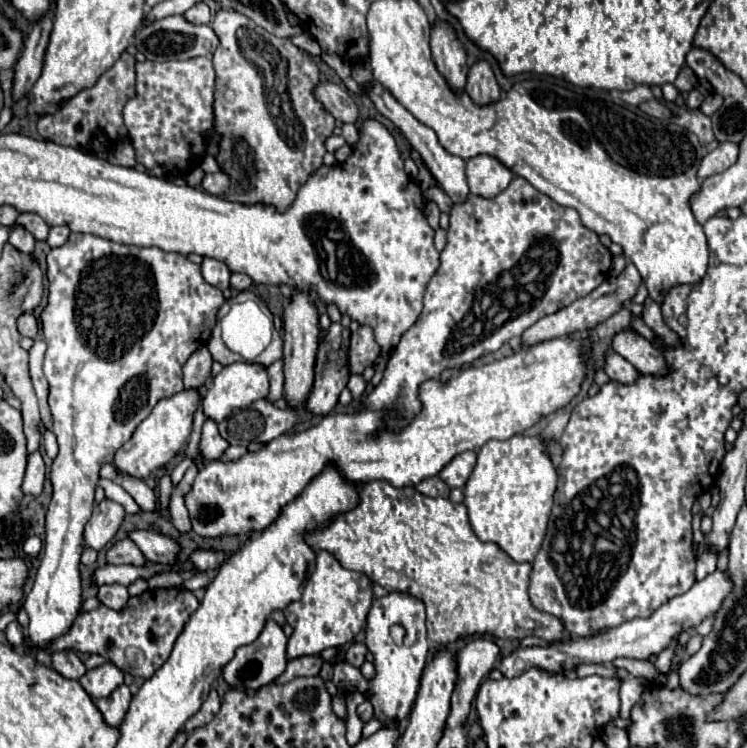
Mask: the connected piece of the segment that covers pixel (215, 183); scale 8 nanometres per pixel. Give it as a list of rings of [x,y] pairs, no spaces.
[[[221,171],[205,175],[203,181],[201,181],[201,187],[211,195],[225,195],[225,191],[229,187],[229,177],[225,173],[221,173]]]

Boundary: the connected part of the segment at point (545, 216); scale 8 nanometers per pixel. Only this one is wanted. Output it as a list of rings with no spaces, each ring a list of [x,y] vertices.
[[[513,177],[509,187],[495,199],[469,195],[465,203],[453,205],[449,217],[447,245],[441,253],[441,267],[427,285],[425,307],[417,323],[393,349],[383,381],[365,397],[367,409],[389,407],[393,415],[401,417],[397,423],[387,421],[395,429],[403,427],[421,409],[417,389],[423,381],[437,379],[445,367],[461,367],[485,353],[497,351],[511,337],[523,335],[523,331],[537,323],[537,319],[589,295],[609,277],[611,253],[599,243],[597,233],[581,225],[575,209],[557,205],[523,177]]]

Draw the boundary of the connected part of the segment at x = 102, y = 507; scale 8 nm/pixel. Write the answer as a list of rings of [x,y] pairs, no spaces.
[[[103,499],[93,509],[93,515],[85,525],[83,547],[101,551],[115,537],[123,517],[125,517],[125,509],[119,503],[115,503],[111,499]]]

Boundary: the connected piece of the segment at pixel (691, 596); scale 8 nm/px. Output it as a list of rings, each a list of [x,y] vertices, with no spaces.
[[[715,571],[707,575],[703,581],[695,583],[687,593],[673,597],[661,609],[657,609],[651,617],[647,619],[633,619],[627,621],[619,627],[605,629],[597,635],[591,637],[581,637],[581,639],[565,639],[551,643],[547,647],[517,647],[513,653],[501,659],[499,671],[505,677],[519,677],[523,671],[529,671],[531,667],[545,669],[547,673],[563,673],[563,671],[575,671],[579,665],[585,663],[599,663],[599,665],[609,665],[611,661],[619,657],[631,657],[631,659],[647,659],[651,655],[657,655],[667,643],[683,633],[689,627],[697,627],[705,617],[715,615],[715,611],[721,607],[721,601],[725,595],[731,591],[731,579],[727,573]]]

